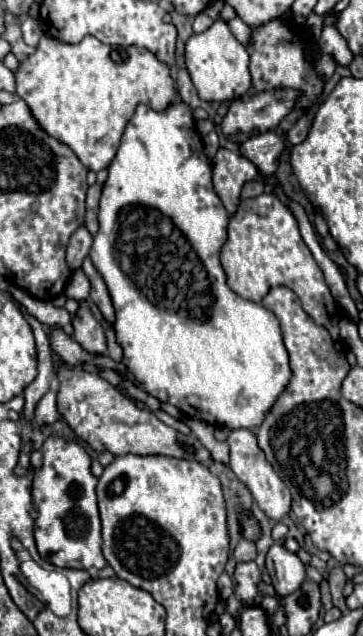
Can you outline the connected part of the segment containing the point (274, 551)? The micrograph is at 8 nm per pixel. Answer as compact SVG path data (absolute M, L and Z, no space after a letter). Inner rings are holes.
M274 544L266 554L266 568L272 578L278 596L288 596L296 592L306 580L306 570L300 558L288 552L282 544Z

